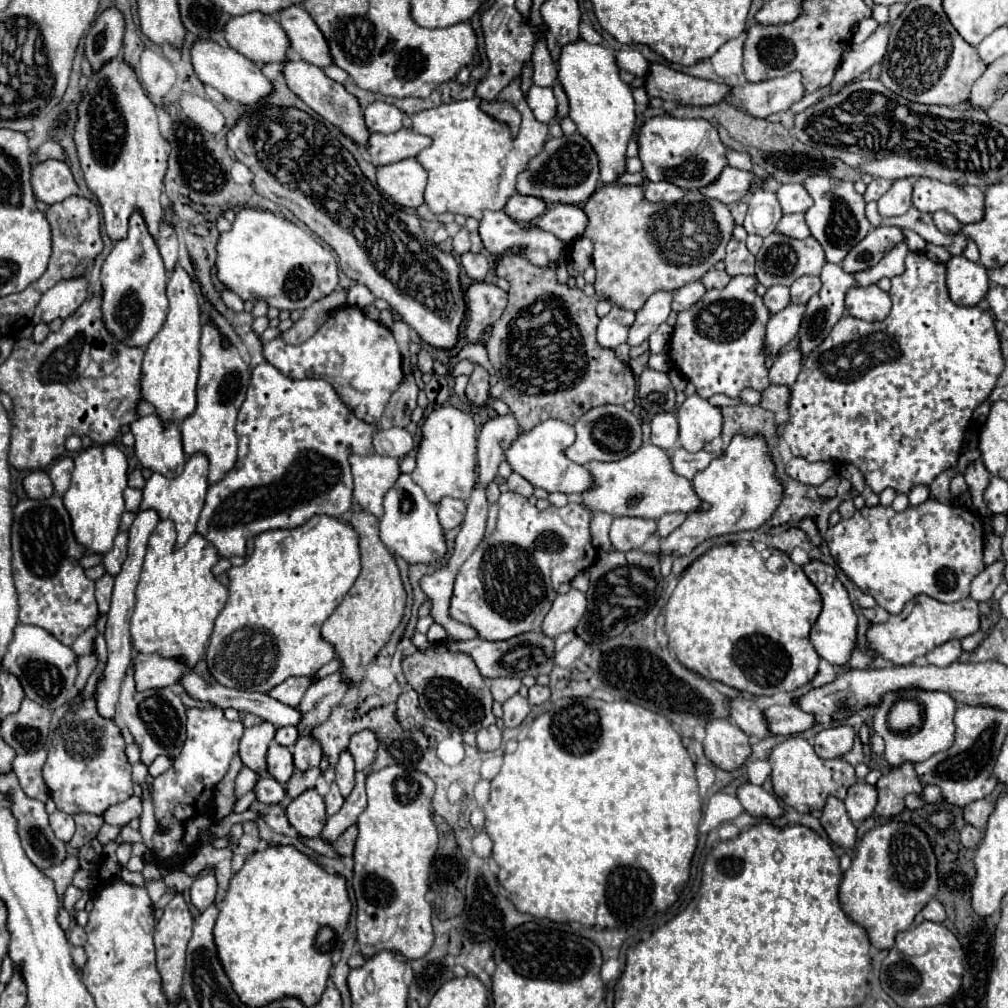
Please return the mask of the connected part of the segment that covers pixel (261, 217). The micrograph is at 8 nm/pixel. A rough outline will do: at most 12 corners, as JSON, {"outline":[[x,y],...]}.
{"outline":[[243,207],[217,279],[243,301],[307,309],[337,261],[295,223]]}

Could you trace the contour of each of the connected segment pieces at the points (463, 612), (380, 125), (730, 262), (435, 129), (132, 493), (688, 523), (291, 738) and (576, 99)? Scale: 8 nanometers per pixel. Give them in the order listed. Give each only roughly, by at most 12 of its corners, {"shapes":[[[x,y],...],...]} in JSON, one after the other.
{"shapes":[[[513,491],[455,577],[449,615],[485,641],[539,623],[595,561],[581,503]],[[383,101],[363,109],[371,133],[395,133],[403,113]],[[743,241],[727,243],[727,275],[753,275],[755,257]],[[515,79],[499,95],[519,135],[479,99],[411,115],[431,213],[503,209],[547,141]],[[127,487],[123,491],[125,509],[137,513],[141,489]],[[737,433],[693,477],[691,511],[657,555],[759,529],[783,485],[763,435]],[[281,727],[275,741],[283,747],[291,747],[299,733],[295,727]],[[563,45],[569,117],[599,157],[601,181],[625,173],[635,129],[631,87],[613,53]]]}

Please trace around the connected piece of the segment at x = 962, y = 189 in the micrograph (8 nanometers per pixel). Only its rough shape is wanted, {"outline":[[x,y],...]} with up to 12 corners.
{"outline":[[921,177],[913,205],[967,225],[983,215],[983,191]]}

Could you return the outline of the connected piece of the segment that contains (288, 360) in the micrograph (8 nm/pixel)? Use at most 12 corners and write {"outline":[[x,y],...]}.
{"outline":[[341,307],[301,345],[263,357],[289,379],[321,377],[365,423],[397,391],[393,333]]}

